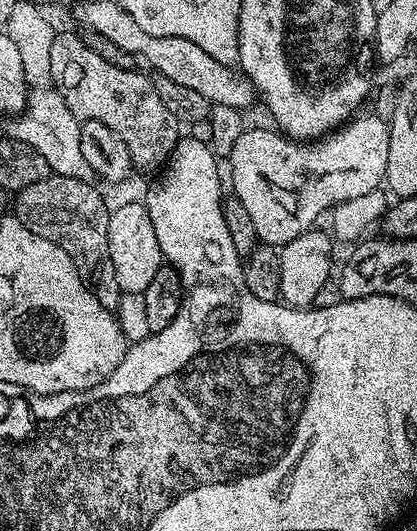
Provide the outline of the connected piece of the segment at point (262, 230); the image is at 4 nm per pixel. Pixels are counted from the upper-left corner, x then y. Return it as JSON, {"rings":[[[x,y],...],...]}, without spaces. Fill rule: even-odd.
{"rings":[[[358,114],[349,122],[342,125],[341,128],[330,133],[329,136],[322,137],[317,142],[299,142],[291,140],[289,136],[282,135],[281,132],[270,128],[252,128],[247,127],[244,132],[240,134],[236,144],[232,147],[232,152],[228,157],[230,163],[230,176],[228,172],[228,184],[234,187],[232,196],[244,204],[244,209],[248,210],[249,217],[252,218],[253,225],[256,226],[256,234],[259,241],[264,244],[272,244],[281,246],[292,242],[292,238],[300,238],[300,234],[311,231],[315,227],[314,224],[322,215],[329,213],[335,204],[340,202],[348,202],[348,198],[360,198],[369,192],[379,191],[383,187],[386,178],[386,167],[388,166],[388,138],[390,137],[390,126],[385,119],[382,120],[378,116],[362,116]]]}

